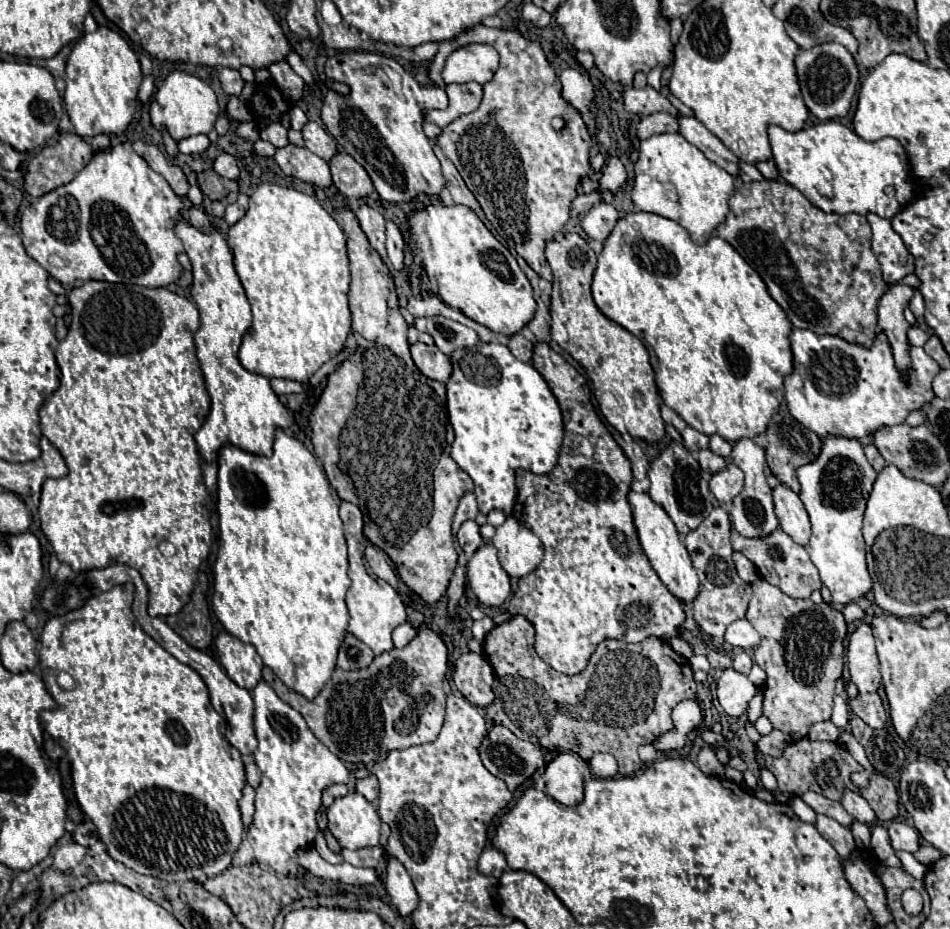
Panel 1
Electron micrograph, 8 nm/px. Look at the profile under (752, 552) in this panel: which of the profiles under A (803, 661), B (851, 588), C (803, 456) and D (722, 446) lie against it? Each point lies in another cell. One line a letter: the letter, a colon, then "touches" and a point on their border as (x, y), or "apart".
A: touches (782, 590)
B: touches (814, 565)
C: apart
D: apart

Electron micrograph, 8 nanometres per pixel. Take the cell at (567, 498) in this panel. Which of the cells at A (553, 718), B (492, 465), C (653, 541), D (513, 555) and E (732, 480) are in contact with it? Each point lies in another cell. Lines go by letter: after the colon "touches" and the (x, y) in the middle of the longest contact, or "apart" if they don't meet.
A: touches (590, 655)
B: touches (561, 440)
C: touches (646, 555)
D: touches (536, 536)
E: apart

